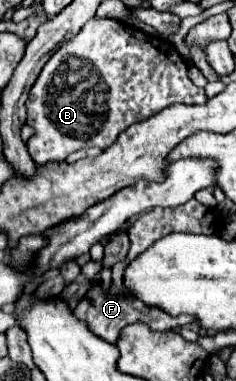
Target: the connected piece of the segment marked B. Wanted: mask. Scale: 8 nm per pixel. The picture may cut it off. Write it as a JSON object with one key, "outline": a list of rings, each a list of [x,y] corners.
{"outline":[[[94,17],[84,25],[84,29],[58,49],[42,73],[38,75],[34,87],[30,89],[26,109],[28,125],[36,131],[28,139],[28,153],[36,165],[46,165],[50,161],[64,161],[70,153],[86,147],[106,149],[116,143],[118,135],[126,131],[132,123],[144,121],[172,103],[196,105],[206,99],[204,89],[196,87],[188,79],[188,63],[178,55],[176,47],[170,41],[142,33],[136,27],[124,27],[116,19]]]}

